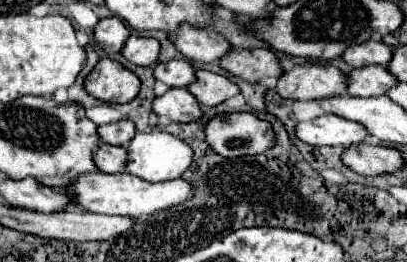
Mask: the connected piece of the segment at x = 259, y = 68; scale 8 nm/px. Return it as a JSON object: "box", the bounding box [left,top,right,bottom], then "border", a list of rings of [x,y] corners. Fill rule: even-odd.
{"box":[221,49,283,83],"border":[[[233,49],[229,57],[221,59],[221,67],[235,77],[241,77],[249,83],[257,83],[263,77],[281,77],[283,67],[271,49]]]}

